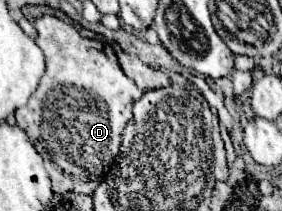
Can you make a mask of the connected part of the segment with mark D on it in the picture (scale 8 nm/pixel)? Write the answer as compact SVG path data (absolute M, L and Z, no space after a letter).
M40 16L34 20L34 26L38 30L36 44L46 56L46 72L26 108L16 110L16 122L44 158L44 166L56 194L92 194L118 154L122 130L132 118L132 104L142 96L142 92L130 78L126 78L110 44L82 38L72 24L66 24L56 16Z

